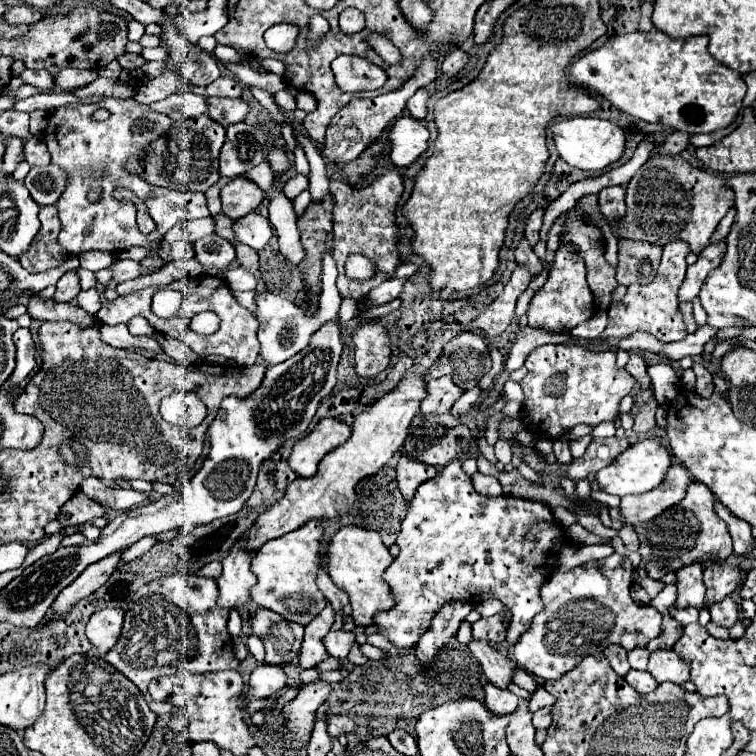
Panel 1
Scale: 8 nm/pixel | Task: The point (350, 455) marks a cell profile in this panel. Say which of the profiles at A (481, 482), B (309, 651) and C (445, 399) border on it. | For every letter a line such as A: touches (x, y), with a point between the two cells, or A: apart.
A: apart
B: apart
C: touches (424, 396)

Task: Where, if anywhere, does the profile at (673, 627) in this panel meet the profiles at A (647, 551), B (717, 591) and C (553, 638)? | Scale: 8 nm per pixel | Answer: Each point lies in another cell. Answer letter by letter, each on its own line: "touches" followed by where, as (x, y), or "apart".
A: apart
B: apart
C: touches (656, 637)

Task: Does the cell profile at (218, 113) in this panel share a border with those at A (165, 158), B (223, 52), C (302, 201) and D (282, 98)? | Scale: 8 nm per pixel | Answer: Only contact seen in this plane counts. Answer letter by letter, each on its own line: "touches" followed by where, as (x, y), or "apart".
A: touches (215, 120)
B: apart
C: apart
D: apart

